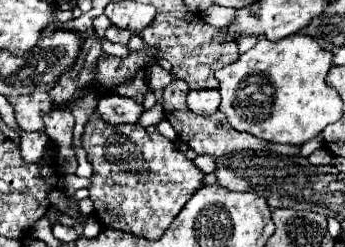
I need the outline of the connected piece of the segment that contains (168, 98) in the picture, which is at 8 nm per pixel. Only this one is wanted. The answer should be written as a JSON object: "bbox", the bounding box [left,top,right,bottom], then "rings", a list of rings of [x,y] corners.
{"bbox":[163,78,271,156],"rings":[[[173,78],[173,82],[163,90],[163,110],[165,110],[165,118],[169,120],[169,124],[175,128],[177,136],[189,146],[193,148],[197,154],[209,154],[209,156],[223,156],[223,154],[231,154],[237,150],[263,150],[269,148],[271,142],[261,142],[259,138],[253,138],[245,132],[237,132],[229,126],[225,114],[215,112],[211,116],[199,116],[193,114],[187,106],[185,106],[185,96],[187,96],[187,82]]]}

